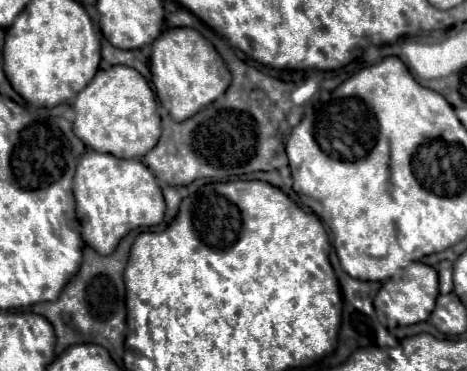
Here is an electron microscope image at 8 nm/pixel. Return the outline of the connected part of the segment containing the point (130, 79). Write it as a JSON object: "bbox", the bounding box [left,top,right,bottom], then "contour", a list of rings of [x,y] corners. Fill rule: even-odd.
{"bbox":[73,65,161,159],"contour":[[[127,65],[99,69],[91,83],[75,97],[73,109],[75,135],[99,153],[111,153],[123,159],[141,159],[157,145],[161,137],[161,119],[157,113],[155,93],[145,77]]]}

